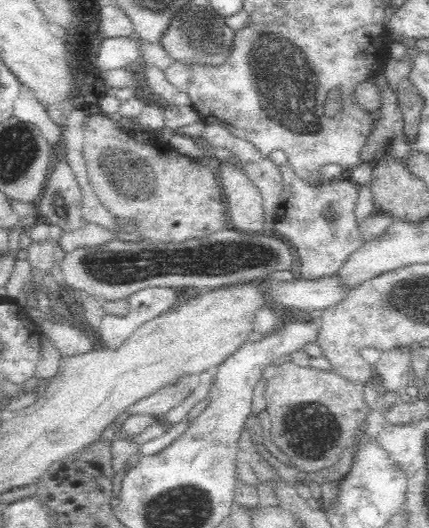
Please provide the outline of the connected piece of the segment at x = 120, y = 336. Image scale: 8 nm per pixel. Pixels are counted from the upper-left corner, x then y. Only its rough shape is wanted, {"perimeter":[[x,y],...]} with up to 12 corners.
{"perimeter":[[147,287],[125,317],[103,317],[99,345],[117,349],[137,327],[171,311],[183,291]]}

